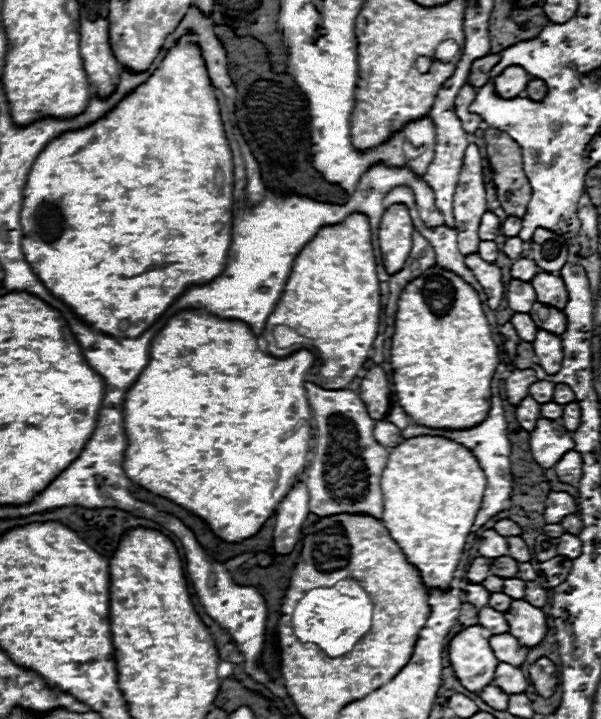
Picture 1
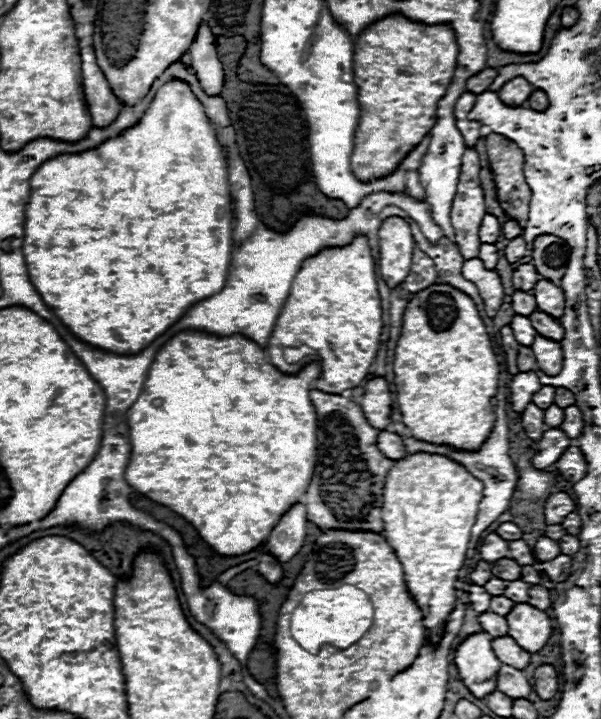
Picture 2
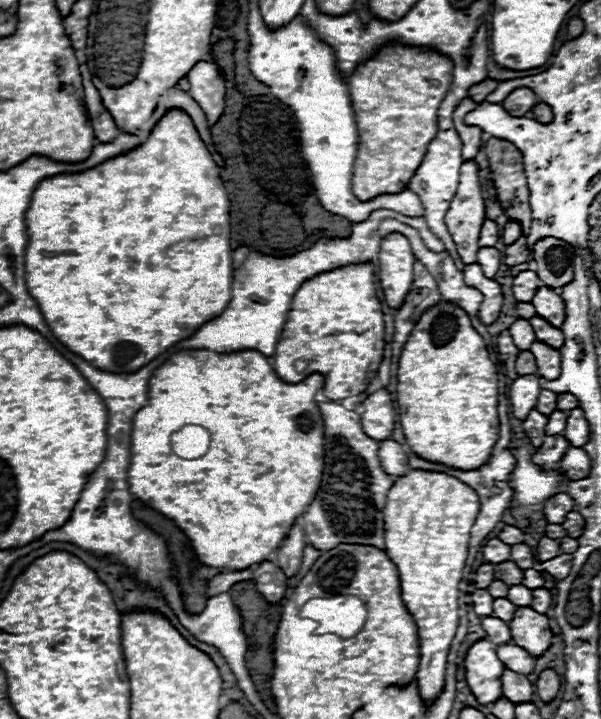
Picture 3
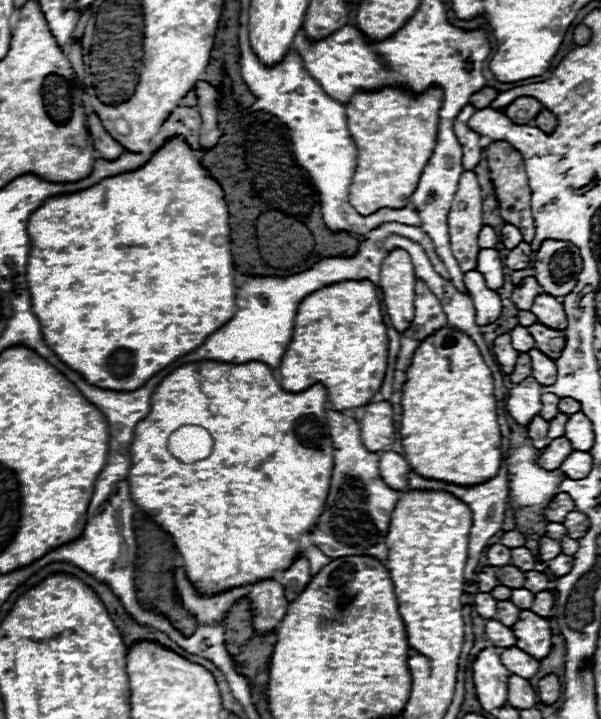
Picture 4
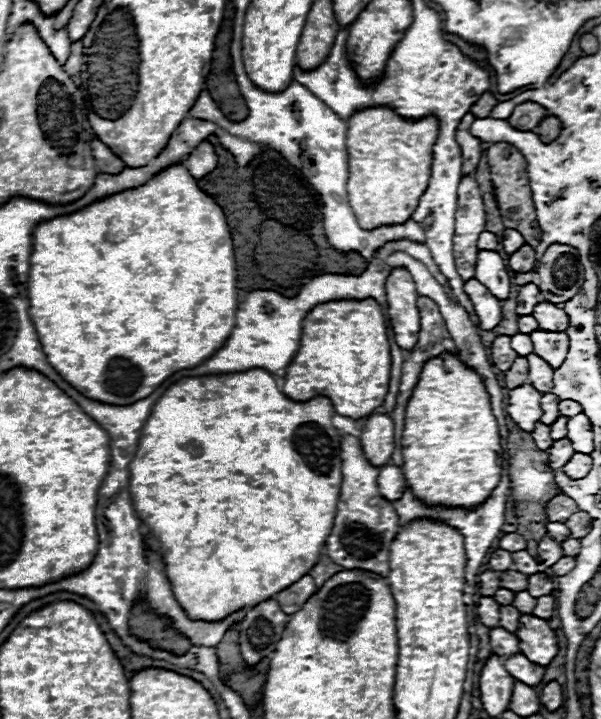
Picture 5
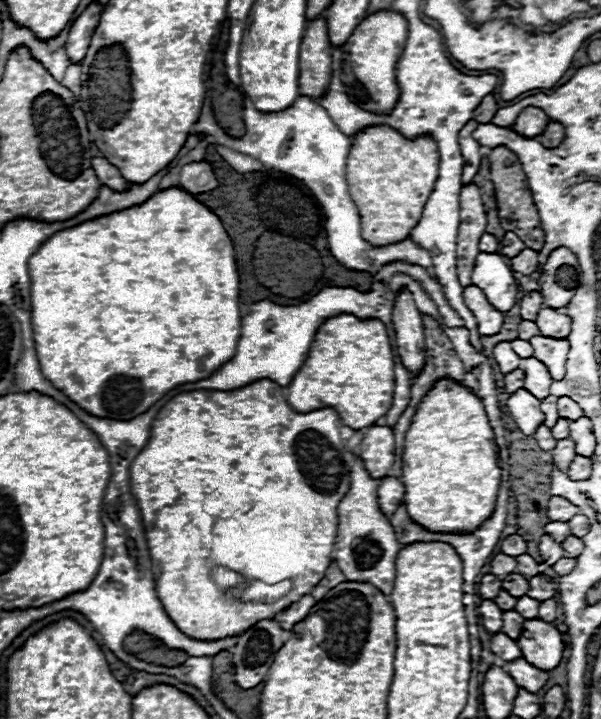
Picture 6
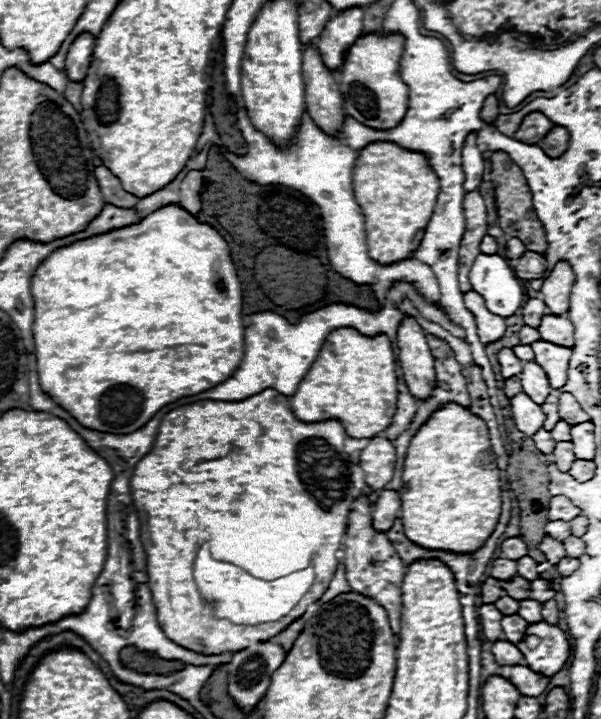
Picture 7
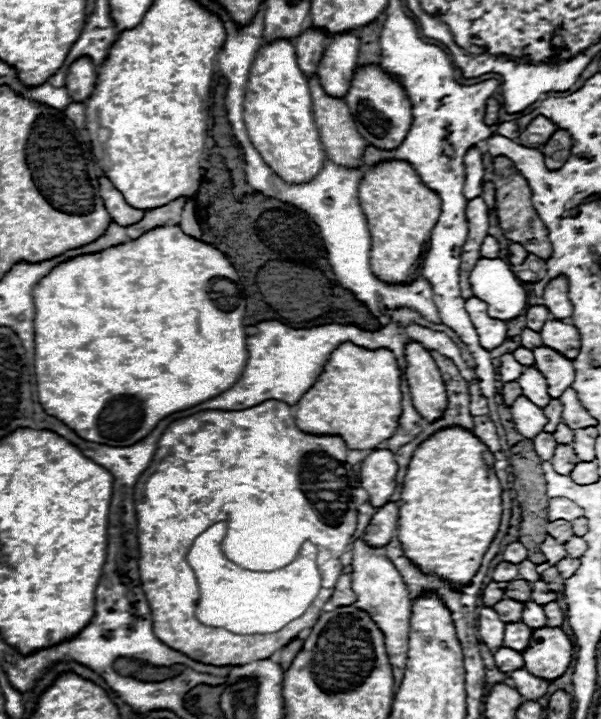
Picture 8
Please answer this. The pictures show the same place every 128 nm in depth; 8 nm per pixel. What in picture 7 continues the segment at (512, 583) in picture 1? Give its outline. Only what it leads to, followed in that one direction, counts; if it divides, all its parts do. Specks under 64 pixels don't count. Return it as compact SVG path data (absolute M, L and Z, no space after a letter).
M522 600L520 602L520 610L518 614L528 622L528 624L534 624L534 622L542 622L542 604L536 602L536 600Z

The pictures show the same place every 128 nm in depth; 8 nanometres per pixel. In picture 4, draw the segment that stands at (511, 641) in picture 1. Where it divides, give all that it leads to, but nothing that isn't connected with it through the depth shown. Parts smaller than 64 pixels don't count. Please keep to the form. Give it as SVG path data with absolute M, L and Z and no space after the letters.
M512 648L512 650L504 650L502 654L500 654L500 658L502 658L502 664L512 672L512 674L516 674L516 676L520 676L520 678L526 678L526 680L530 680L538 670L540 670L540 662L538 660L534 660L532 656L528 656L524 650L520 650L520 648Z

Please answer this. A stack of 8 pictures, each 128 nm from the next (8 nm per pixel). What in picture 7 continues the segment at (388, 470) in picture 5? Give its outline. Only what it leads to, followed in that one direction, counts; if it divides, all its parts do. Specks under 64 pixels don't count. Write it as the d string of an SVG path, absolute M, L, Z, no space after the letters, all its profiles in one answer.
M394 490L378 492L378 500L372 508L372 528L376 532L388 532L396 518L400 518L400 494Z

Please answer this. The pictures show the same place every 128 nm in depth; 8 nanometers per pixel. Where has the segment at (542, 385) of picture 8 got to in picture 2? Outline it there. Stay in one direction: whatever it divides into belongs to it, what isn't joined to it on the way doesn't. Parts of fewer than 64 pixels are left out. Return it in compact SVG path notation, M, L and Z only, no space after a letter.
M536 336L534 344L530 346L534 352L534 358L538 362L538 368L548 374L548 376L556 376L562 370L562 350L560 350L560 342L548 340L544 336Z

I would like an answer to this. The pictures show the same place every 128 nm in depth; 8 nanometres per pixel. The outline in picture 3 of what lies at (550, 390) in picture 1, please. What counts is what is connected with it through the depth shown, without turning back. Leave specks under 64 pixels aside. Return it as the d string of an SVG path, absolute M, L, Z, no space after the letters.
M542 390L536 410L540 410L540 414L544 414L544 416L550 416L556 410L556 400L558 400L558 394L554 394L550 390Z

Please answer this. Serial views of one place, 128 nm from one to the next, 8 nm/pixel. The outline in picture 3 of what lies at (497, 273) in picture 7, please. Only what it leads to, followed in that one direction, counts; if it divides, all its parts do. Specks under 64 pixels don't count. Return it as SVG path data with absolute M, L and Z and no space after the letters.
M480 248L480 254L478 254L478 264L482 266L486 278L494 278L498 268L500 268L500 250L496 248Z

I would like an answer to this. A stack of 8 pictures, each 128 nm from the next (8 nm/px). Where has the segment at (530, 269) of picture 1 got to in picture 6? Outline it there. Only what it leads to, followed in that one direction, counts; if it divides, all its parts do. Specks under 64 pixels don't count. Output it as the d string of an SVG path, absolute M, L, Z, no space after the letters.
M528 292L520 300L520 316L522 320L536 320L538 312L544 308L544 300L540 292Z

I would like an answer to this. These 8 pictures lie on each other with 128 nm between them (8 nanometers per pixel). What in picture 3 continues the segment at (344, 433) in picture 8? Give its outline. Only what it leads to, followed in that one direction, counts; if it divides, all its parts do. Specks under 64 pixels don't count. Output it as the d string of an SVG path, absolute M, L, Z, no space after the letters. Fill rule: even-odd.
M372 264L346 266L318 274L300 288L288 312L286 326L274 354L274 370L280 380L298 384L310 374L324 376L324 396L344 400L362 394L374 380L384 358L382 304L376 296ZM296 360L306 360L306 370L296 372Z

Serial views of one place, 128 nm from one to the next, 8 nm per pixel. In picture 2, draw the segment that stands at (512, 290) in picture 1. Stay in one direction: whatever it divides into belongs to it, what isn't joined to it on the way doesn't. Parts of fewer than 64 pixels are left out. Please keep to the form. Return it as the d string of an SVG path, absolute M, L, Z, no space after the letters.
M516 290L512 294L512 308L520 316L530 316L536 310L536 300L532 298L532 294L526 294L526 292Z

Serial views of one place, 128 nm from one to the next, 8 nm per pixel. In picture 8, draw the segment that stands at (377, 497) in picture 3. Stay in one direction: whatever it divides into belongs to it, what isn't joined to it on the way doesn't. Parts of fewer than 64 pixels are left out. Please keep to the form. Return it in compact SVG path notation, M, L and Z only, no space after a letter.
M358 540L354 542L354 548L352 548L352 590L358 596L356 608L364 610L384 634L386 654L392 664L394 686L398 688L404 678L406 660L408 660L406 652L408 652L408 634L410 634L410 616L412 616L412 602L408 596L406 584L402 582L402 576L398 574L398 570L386 556L378 556L374 548Z

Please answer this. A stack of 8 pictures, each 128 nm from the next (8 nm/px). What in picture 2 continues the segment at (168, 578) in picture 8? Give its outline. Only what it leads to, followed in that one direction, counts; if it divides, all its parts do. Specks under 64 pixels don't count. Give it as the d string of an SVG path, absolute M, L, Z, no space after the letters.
M204 332L176 334L156 354L156 362L152 362L148 378L144 382L144 394L140 394L140 398L136 400L136 406L132 406L132 410L128 410L132 454L130 454L130 462L128 462L126 474L124 474L126 482L134 490L138 490L146 498L150 498L152 502L158 502L158 504L174 510L178 516L182 516L186 522L190 522L196 528L196 532L200 534L200 538L216 554L234 558L234 556L244 556L248 552L256 550L258 546L262 546L268 540L270 532L280 522L280 518L296 502L302 500L302 496L306 494L306 490L310 486L310 480L312 480L312 474L316 468L316 410L310 402L310 382L320 378L320 374L322 374L322 370L320 370L320 364L316 364L316 362L304 366L298 376L282 374L278 368L270 366L264 360L264 352L256 342L242 338L242 336L218 338L218 336L210 336Z

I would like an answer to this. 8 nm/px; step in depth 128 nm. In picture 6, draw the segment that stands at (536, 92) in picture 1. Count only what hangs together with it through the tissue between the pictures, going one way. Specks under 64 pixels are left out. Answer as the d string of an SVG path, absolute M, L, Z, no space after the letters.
M550 122L550 124L546 126L546 130L536 136L536 140L538 140L542 146L546 146L546 148L556 148L556 146L560 146L562 140L564 140L564 128L562 128L562 124L560 124L560 122Z

